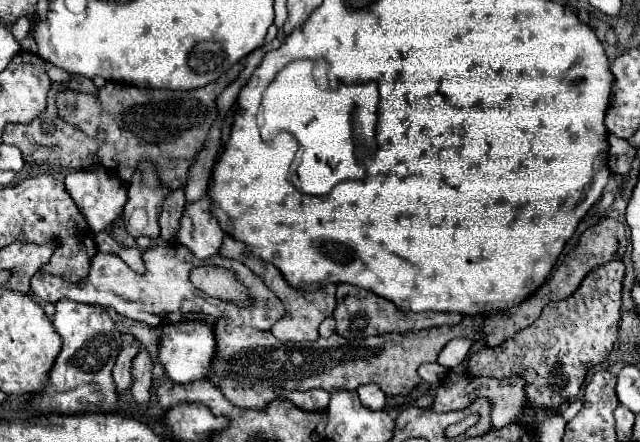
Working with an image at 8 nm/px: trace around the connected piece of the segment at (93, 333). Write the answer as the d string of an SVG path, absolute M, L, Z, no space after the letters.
M58 301L52 325L62 339L62 349L54 359L44 389L32 393L26 403L24 417L42 415L84 415L84 413L110 413L116 409L118 395L112 381L112 367L122 349L122 333L100 305L84 305L74 301Z

